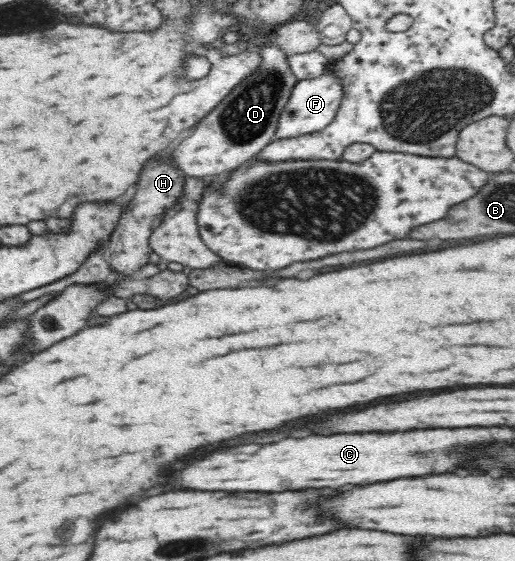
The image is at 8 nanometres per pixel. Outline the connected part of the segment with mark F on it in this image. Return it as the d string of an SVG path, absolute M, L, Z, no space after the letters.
M328 69L322 77L298 81L288 105L284 107L282 115L278 118L274 139L282 141L282 139L294 139L294 137L322 131L334 119L342 96L343 85L339 84L334 74L329 73Z

